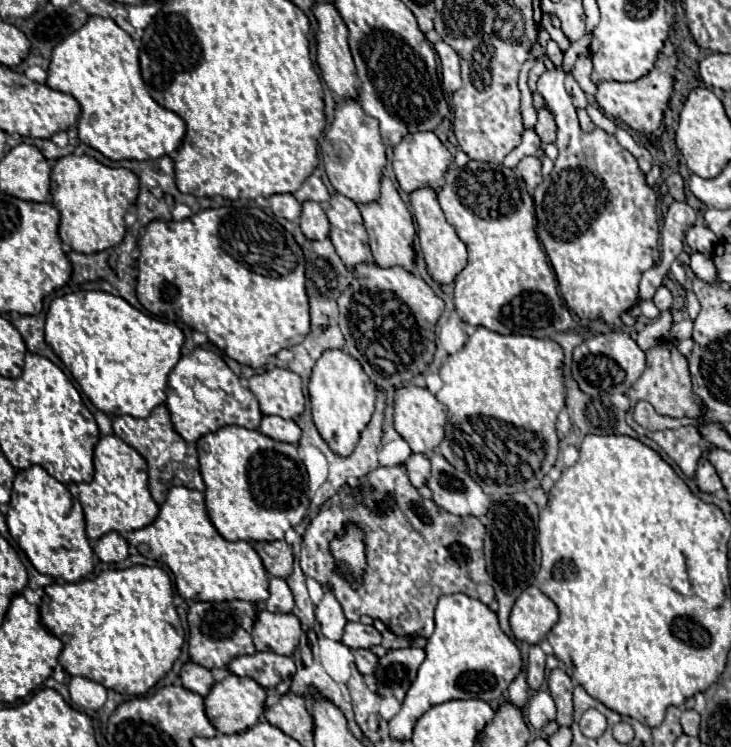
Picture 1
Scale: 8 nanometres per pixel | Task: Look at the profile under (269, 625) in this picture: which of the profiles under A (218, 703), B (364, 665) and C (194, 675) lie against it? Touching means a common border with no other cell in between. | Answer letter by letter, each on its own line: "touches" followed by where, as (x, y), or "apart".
A: apart
B: apart
C: apart

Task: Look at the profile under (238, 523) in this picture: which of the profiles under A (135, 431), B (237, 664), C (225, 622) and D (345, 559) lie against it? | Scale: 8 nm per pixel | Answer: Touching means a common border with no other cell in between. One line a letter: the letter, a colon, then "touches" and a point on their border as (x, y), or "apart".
A: touches (199, 468)
B: apart
C: apart
D: apart

